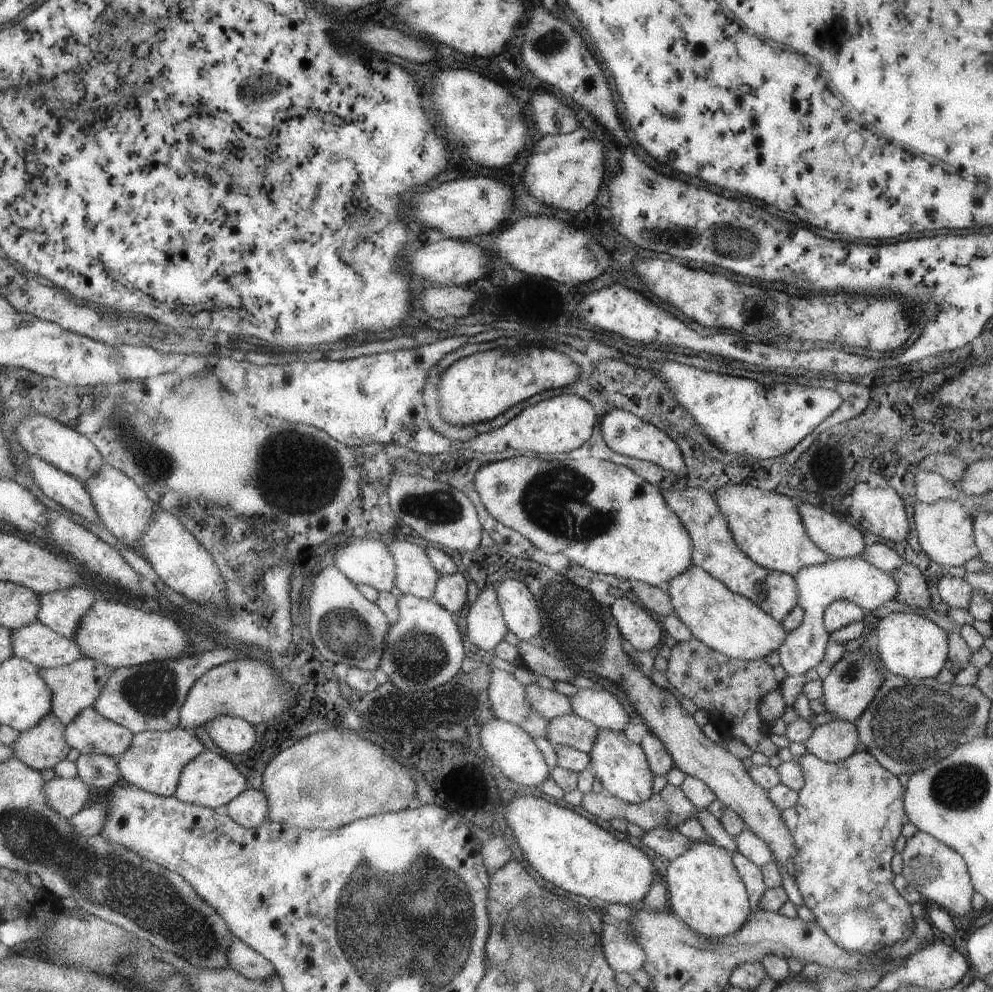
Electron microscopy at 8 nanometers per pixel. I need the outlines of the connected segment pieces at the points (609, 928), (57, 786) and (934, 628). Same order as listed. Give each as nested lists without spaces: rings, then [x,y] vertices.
[[[606,923],[602,924],[601,931],[603,957],[613,972],[631,974],[644,968],[645,952],[632,938],[627,938],[618,928]]]
[[[56,776],[46,782],[45,796],[51,808],[71,819],[92,803],[92,789],[79,776],[70,780]]]
[[[893,612],[887,614],[884,618],[879,619],[874,634],[877,640],[876,653],[883,667],[890,674],[915,680],[935,678],[943,668],[945,660],[948,659],[948,633],[939,628],[937,624],[931,622],[931,620],[927,620],[925,616],[919,616],[915,612]]]

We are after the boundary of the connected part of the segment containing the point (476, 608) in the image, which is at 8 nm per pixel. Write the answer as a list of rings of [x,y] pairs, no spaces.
[[[492,586],[479,592],[476,600],[469,606],[465,620],[469,642],[484,651],[492,652],[508,630]]]

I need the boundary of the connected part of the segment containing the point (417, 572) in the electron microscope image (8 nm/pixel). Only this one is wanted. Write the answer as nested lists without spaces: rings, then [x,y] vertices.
[[[383,538],[387,542],[389,554],[394,562],[393,584],[402,594],[432,600],[438,572],[429,562],[424,548],[420,544],[408,541]]]

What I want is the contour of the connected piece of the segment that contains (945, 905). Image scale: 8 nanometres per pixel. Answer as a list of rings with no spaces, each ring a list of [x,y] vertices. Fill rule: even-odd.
[[[917,831],[906,839],[905,847],[900,853],[903,859],[901,875],[909,887],[913,887],[920,895],[923,903],[929,903],[943,909],[948,915],[963,916],[971,909],[971,898],[975,890],[967,873],[963,858],[951,848],[935,840],[925,832]]]

